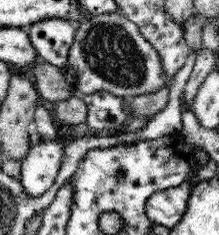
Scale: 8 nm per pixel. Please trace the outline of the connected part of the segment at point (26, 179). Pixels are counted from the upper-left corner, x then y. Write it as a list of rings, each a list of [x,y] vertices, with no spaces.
[[[58,128],[57,135],[43,140],[30,148],[20,160],[20,183],[31,198],[42,196],[57,180],[65,145],[70,137],[64,135],[64,128]]]

